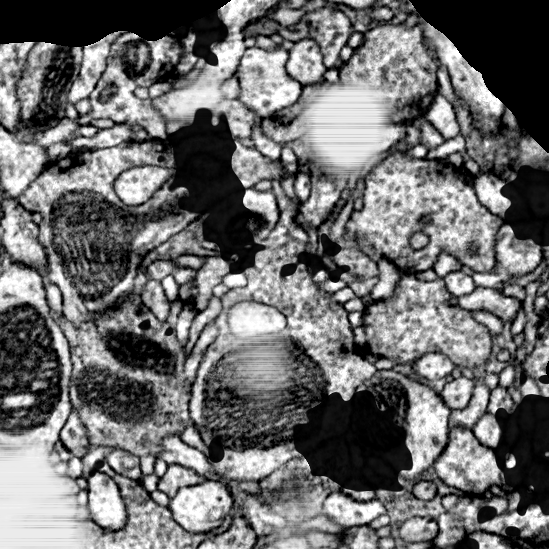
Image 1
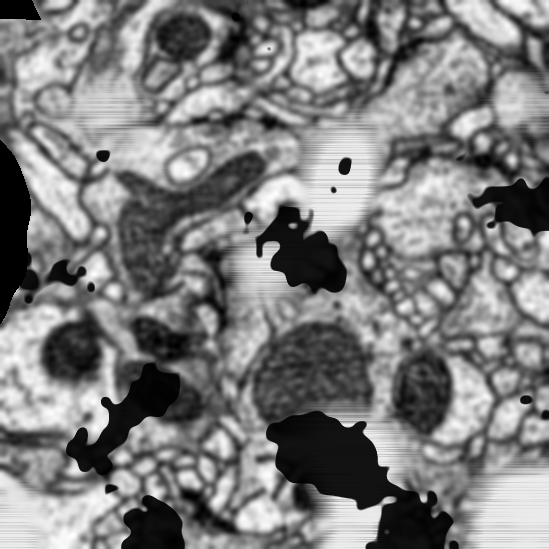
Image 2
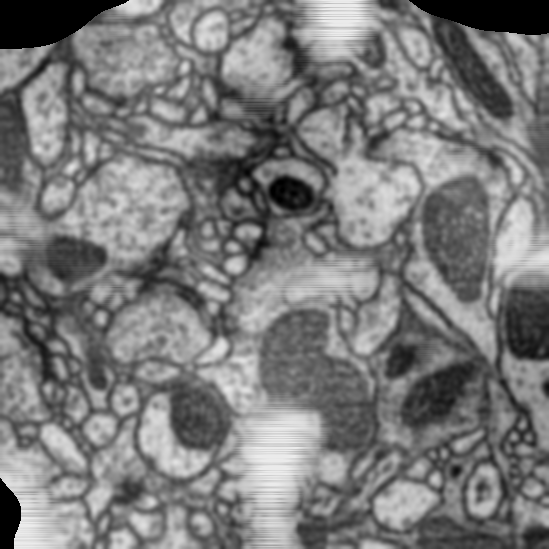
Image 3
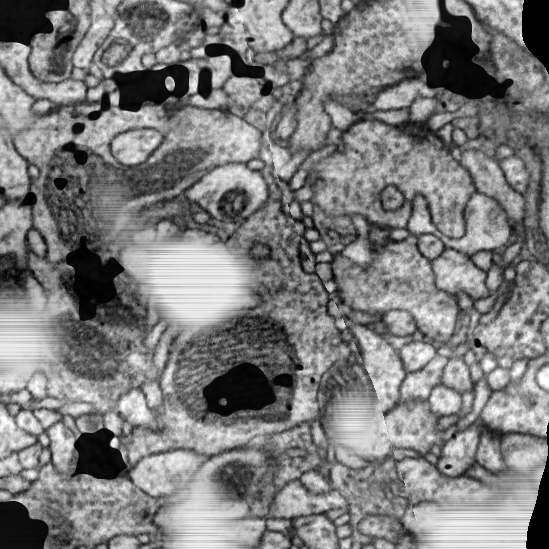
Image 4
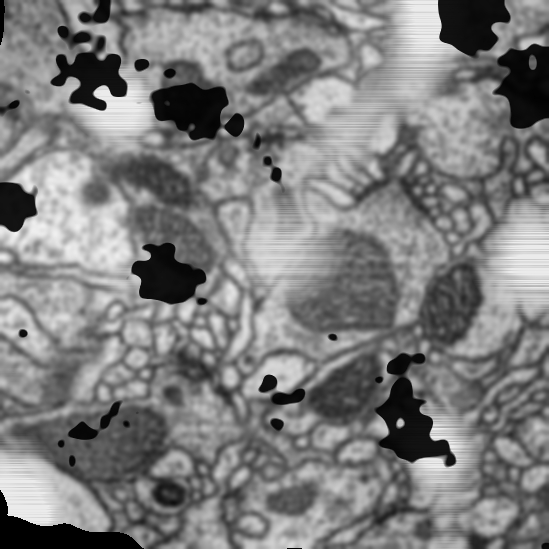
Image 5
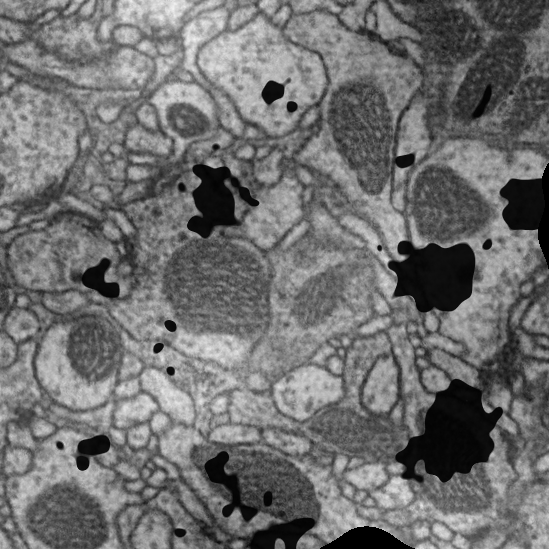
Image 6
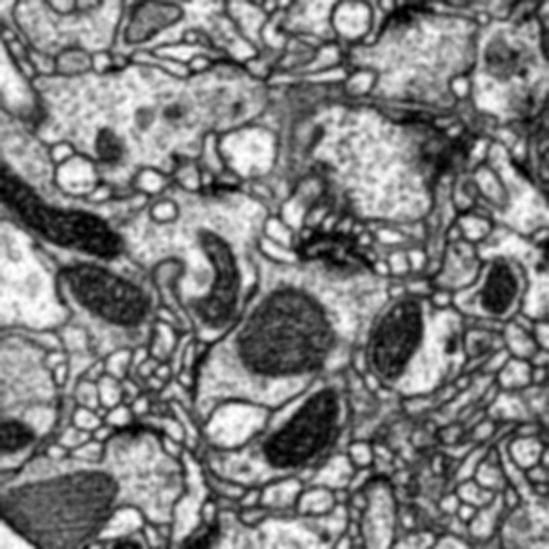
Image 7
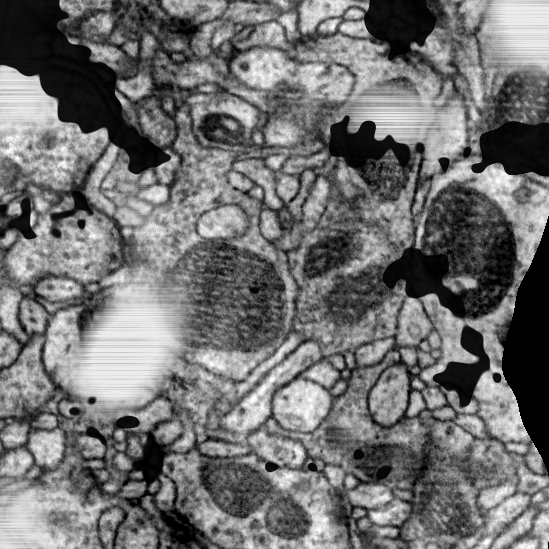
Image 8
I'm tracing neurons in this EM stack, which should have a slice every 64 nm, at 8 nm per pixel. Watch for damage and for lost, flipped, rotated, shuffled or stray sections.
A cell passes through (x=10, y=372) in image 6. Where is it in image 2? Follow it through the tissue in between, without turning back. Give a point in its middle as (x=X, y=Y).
(x=497, y=456)

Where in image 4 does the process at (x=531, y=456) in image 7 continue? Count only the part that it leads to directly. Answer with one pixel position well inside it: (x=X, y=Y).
(x=458, y=455)

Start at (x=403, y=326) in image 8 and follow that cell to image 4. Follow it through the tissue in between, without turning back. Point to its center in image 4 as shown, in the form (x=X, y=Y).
(x=38, y=387)

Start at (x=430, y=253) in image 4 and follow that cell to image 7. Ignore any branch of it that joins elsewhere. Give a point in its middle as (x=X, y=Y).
(x=475, y=229)

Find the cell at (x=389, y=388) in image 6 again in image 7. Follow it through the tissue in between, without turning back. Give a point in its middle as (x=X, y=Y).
(x=111, y=392)

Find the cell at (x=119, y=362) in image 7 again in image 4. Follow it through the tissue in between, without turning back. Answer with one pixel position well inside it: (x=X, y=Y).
(x=47, y=418)

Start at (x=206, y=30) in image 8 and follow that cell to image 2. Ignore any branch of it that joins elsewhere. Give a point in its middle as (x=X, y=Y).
(x=331, y=373)

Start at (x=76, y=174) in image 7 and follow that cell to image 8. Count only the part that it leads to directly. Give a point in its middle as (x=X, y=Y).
(x=480, y=263)

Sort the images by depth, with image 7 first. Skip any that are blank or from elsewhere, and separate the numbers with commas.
7, 5, 2, 4, 1, 8, 3, 6

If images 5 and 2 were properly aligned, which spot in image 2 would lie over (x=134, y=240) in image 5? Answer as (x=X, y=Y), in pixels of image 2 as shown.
(x=113, y=391)

